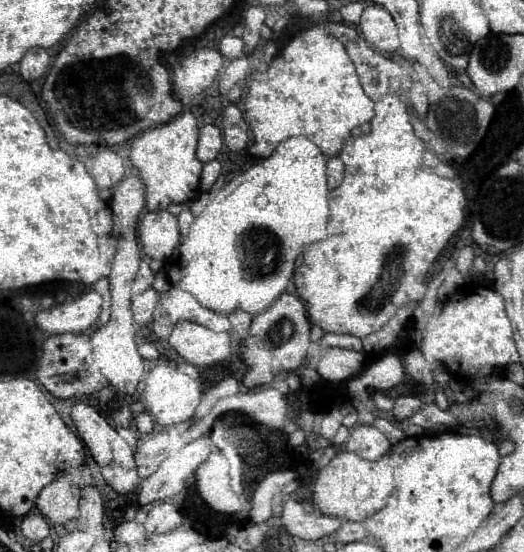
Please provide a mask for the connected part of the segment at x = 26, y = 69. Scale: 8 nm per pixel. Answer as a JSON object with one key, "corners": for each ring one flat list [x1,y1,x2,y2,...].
{"corners":[[28,49,20,61,20,71,24,79,32,81,46,71,48,63,50,63,50,55,46,49]]}

